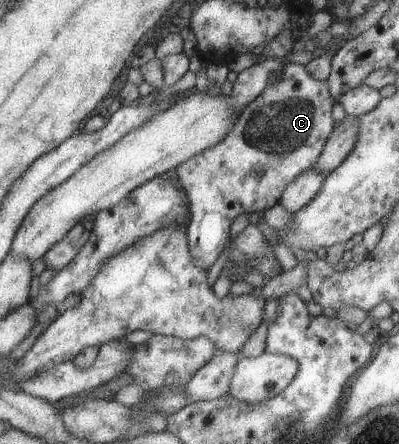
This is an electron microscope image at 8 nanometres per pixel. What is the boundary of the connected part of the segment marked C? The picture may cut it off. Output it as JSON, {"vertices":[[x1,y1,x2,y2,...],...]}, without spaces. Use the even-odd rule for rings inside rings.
{"vertices":[[286,62,282,68,278,70,278,76,279,80,272,84,268,84,259,96,256,96,249,104,244,106,244,109,242,109,242,112,240,112,238,116,238,120,236,120,234,126,230,128,230,132,228,132,218,144,214,144,211,148,206,148,205,150,202,150,202,152,190,156,188,160,184,160,182,164,176,166,176,175,178,175,181,188,188,199,188,210,190,212,190,221,188,222,188,226,186,226,188,252,190,252,190,258,192,258,194,266,200,268,200,270,208,271,210,266,214,265,218,256,224,251,224,247,227,245,225,229,228,224,230,224,239,214,247,215,274,207,280,199,282,192,284,192,288,184,292,183,292,180,296,180,302,172,308,172,308,170,312,170,315,167,316,160,318,159,318,156,320,156,320,152,322,152,326,140,332,133,334,122,332,120,331,111,336,102,334,101,334,98,330,96,330,92,328,92,327,82,314,80,314,78,306,72,305,66,293,64,292,62]]}

